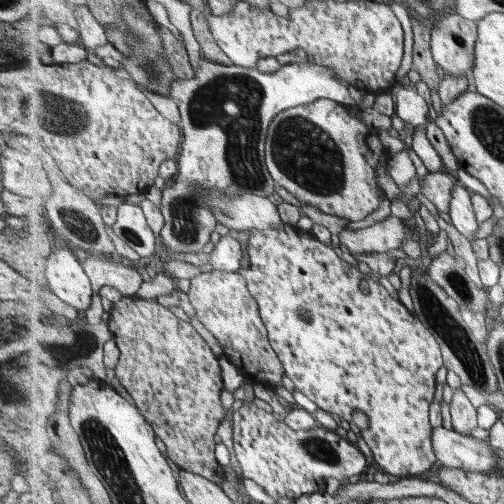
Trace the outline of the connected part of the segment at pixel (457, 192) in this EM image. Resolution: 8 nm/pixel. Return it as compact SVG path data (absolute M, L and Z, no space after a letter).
M457 181L454 186L452 207L449 212L456 230L464 235L469 241L477 240L480 220L478 219L476 208L472 203L473 192L465 188Z

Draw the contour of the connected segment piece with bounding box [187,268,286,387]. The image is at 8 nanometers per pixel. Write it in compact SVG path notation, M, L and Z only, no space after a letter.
M203 268L190 282L187 295L195 316L219 342L225 357L245 378L251 378L255 385L282 386L286 371L276 350L272 348L268 329L260 313L260 304L249 290L248 280L238 271Z

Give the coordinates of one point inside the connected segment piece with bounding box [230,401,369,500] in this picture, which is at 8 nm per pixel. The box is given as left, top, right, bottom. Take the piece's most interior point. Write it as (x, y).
(286, 463)

